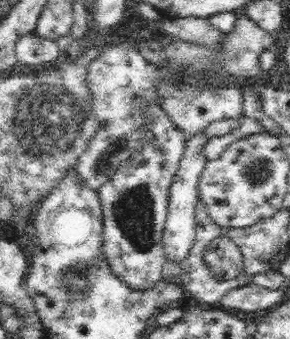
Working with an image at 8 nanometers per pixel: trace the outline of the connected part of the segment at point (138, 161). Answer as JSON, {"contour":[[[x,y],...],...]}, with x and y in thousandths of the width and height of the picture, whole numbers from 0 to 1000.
{"contour":[[[538,301],[521,313],[531,372],[510,395],[510,431],[455,466],[448,490],[407,499],[390,537],[345,560],[362,655],[359,752],[393,799],[448,844],[517,850],[559,823],[566,776],[586,770],[562,717],[583,566],[648,416],[603,378]]]}

